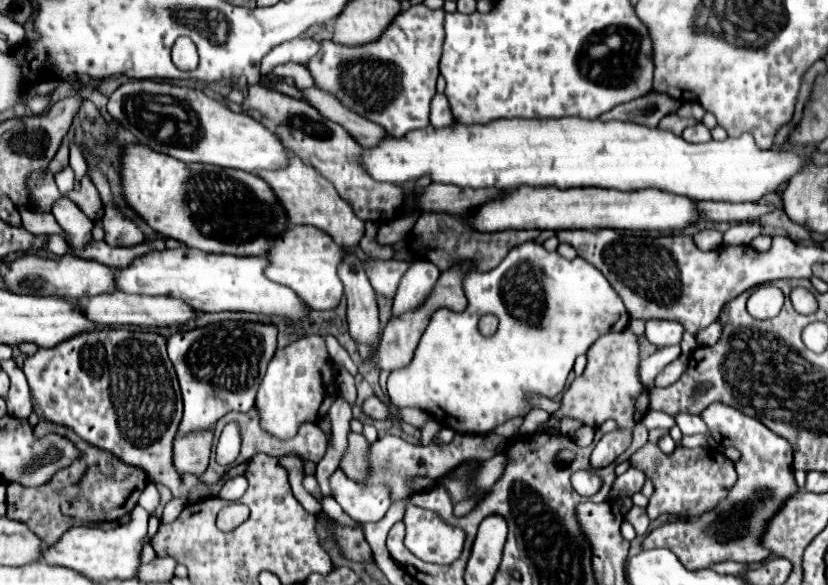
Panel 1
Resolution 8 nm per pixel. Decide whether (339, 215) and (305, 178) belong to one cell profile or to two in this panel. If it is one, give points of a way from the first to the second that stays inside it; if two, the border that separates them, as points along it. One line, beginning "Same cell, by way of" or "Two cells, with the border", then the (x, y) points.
Same cell, by way of (321, 201)

